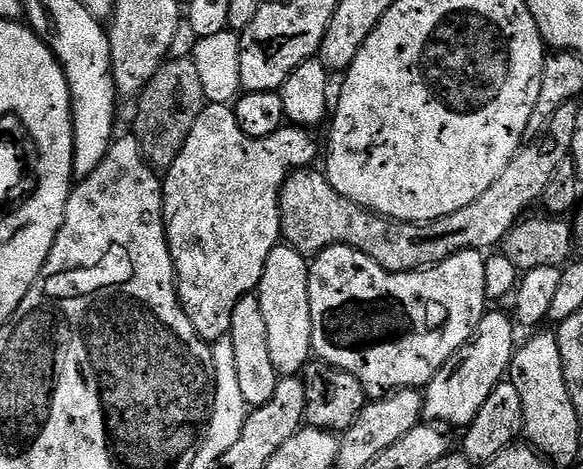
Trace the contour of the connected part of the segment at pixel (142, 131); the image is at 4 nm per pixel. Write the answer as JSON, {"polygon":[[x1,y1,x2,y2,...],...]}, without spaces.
{"polygon":[[170,58,143,87,137,97,137,111,132,132,139,143,143,159,157,173,166,173,184,148,189,130,200,115,206,102,199,71,192,58]]}

